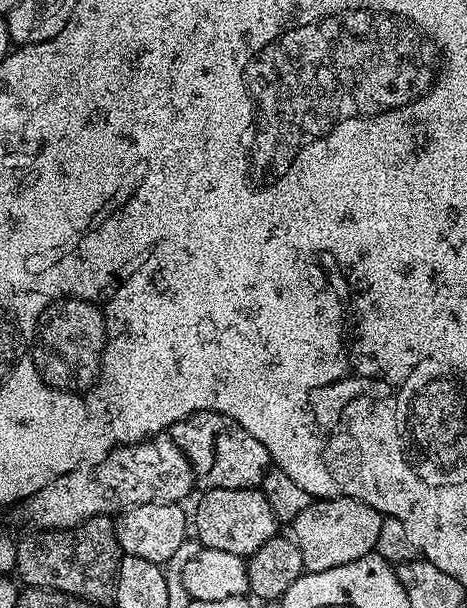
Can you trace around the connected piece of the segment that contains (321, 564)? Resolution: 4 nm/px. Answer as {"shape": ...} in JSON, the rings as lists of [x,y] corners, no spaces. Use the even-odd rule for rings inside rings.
{"shape":[[[349,496],[320,498],[308,504],[302,514],[291,521],[291,535],[302,554],[305,569],[310,572],[330,570],[358,558],[369,555],[378,542],[378,530],[382,530],[384,517],[369,504],[363,504]]]}

